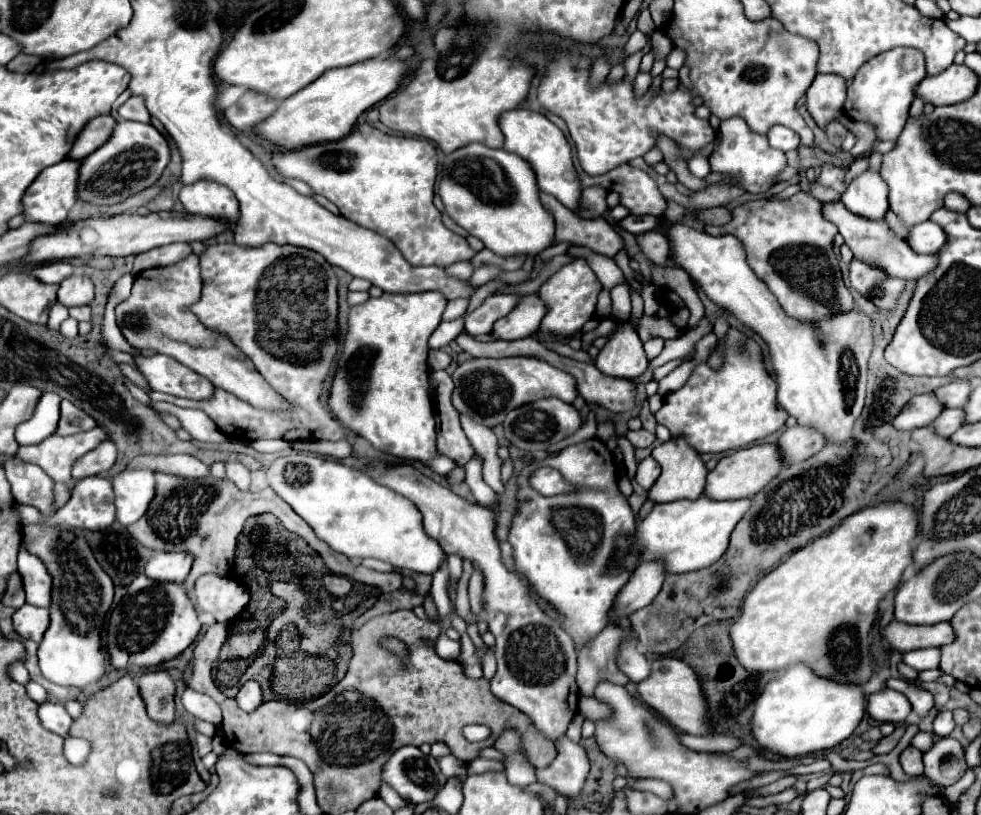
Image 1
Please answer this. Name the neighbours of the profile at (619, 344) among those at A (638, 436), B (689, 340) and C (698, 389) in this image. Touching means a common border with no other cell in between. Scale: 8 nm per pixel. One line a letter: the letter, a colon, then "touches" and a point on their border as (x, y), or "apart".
A: apart
B: touches (644, 372)
C: apart

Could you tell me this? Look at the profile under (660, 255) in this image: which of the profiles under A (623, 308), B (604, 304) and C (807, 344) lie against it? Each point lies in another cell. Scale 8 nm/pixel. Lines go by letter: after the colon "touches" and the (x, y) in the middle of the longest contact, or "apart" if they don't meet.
A: apart
B: apart
C: touches (669, 249)

